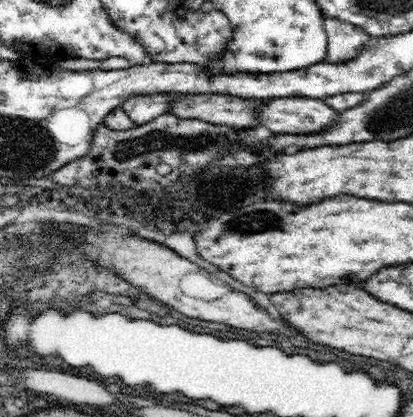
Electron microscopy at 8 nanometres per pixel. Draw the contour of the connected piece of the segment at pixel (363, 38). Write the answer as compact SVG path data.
M325 17L323 25L327 34L326 62L348 62L373 39L364 29L334 17Z

